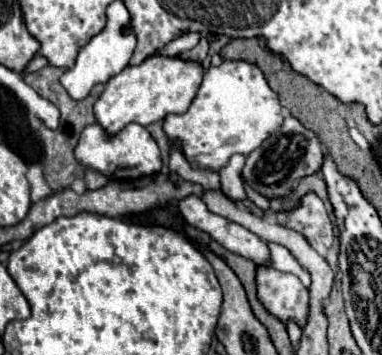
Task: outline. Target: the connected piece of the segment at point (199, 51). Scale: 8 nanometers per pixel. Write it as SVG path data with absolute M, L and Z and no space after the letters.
M201 37L201 41L199 41L191 51L183 51L183 53L179 53L179 55L177 55L177 59L205 63L205 59L207 59L207 51L209 51L209 41L207 41L205 37Z

